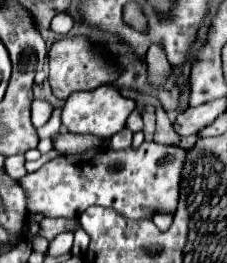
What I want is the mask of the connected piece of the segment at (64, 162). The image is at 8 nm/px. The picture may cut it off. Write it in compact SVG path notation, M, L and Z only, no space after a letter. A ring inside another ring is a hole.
M142 143L138 149L126 147L126 149L88 149L80 155L58 155L56 159L44 163L38 171L26 173L20 179L22 189L26 191L28 199L28 213L30 215L42 215L42 217L64 217L64 219L76 219L84 209L90 205L104 205L120 211L128 219L150 219L154 211L170 211L174 213L178 205L178 187L180 187L180 171L182 161L186 157L186 151L174 145L160 145L160 143ZM120 161L124 167L120 173L110 173L108 167Z

